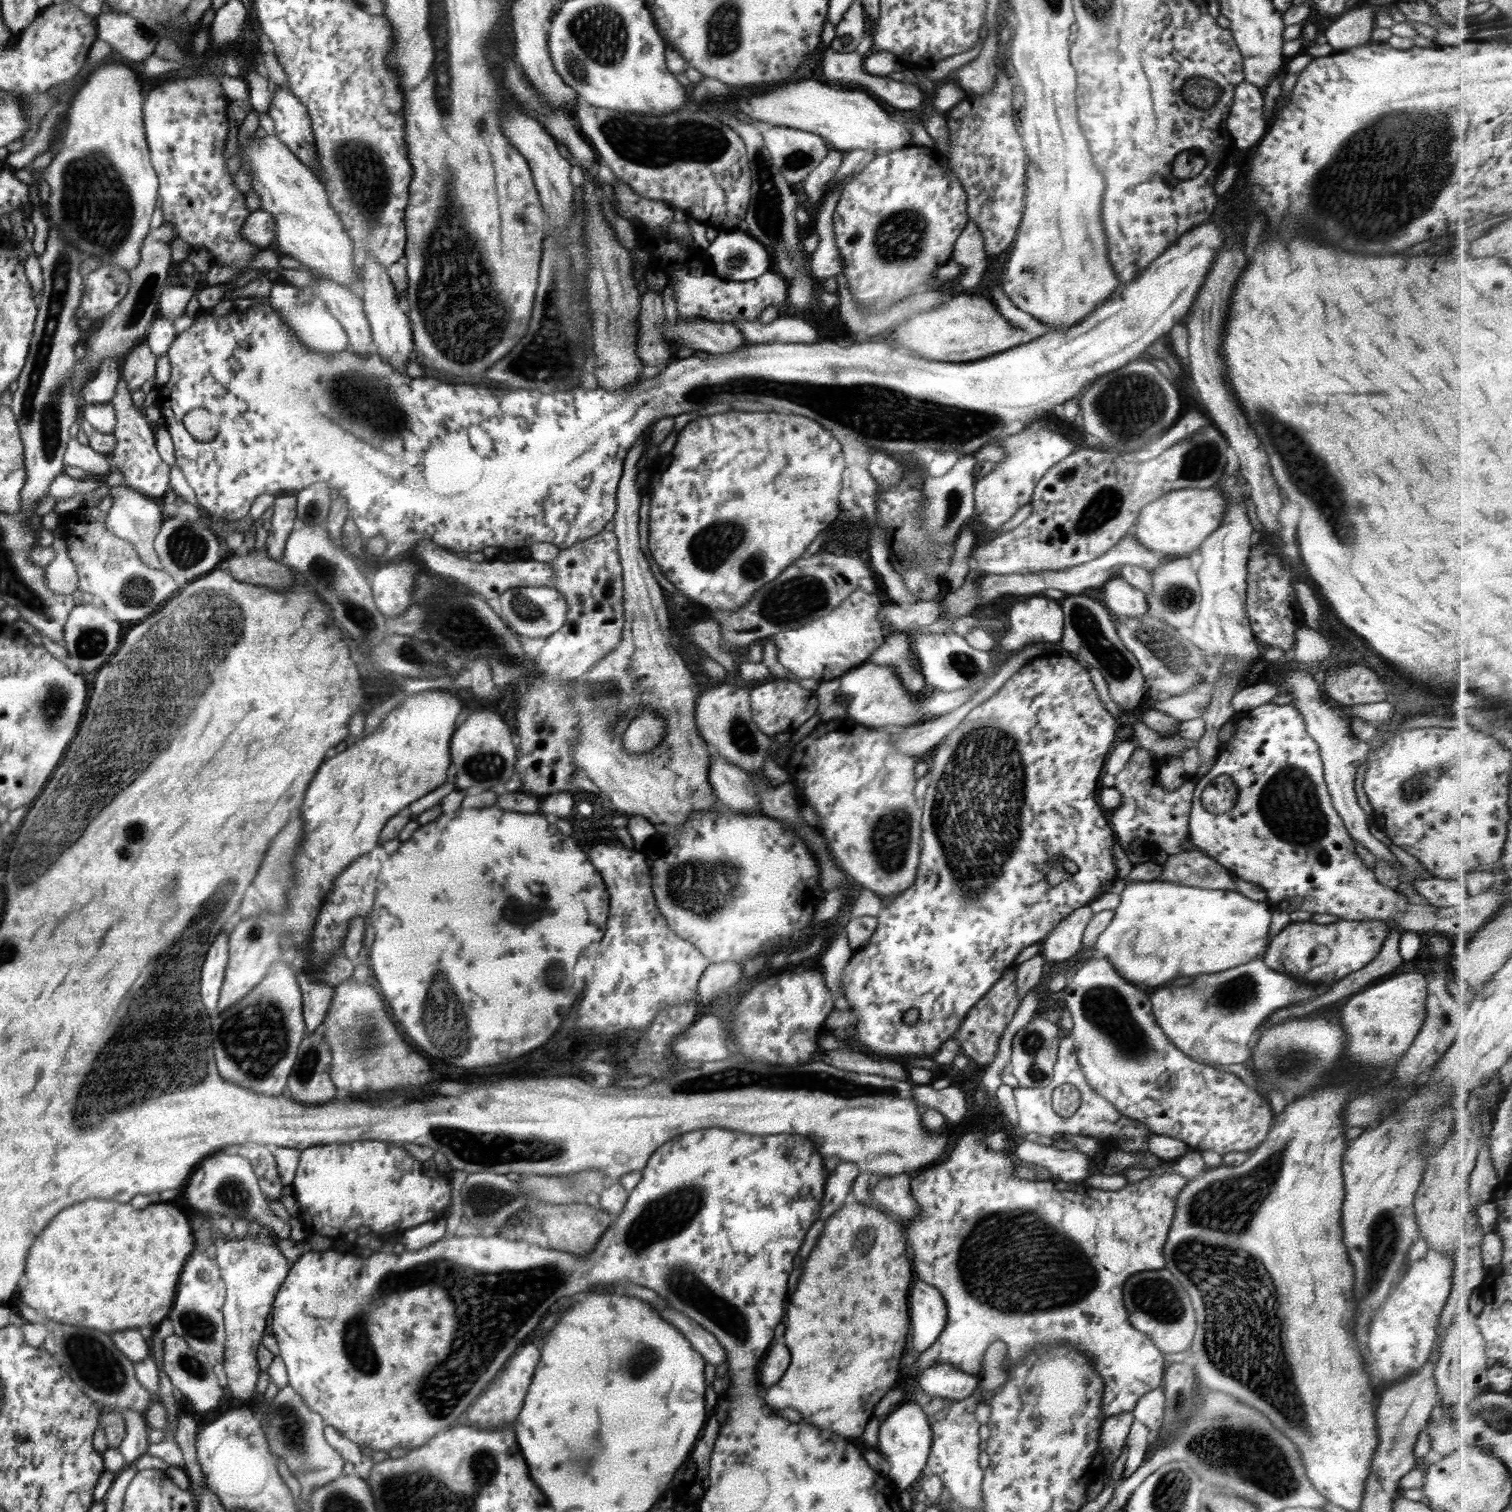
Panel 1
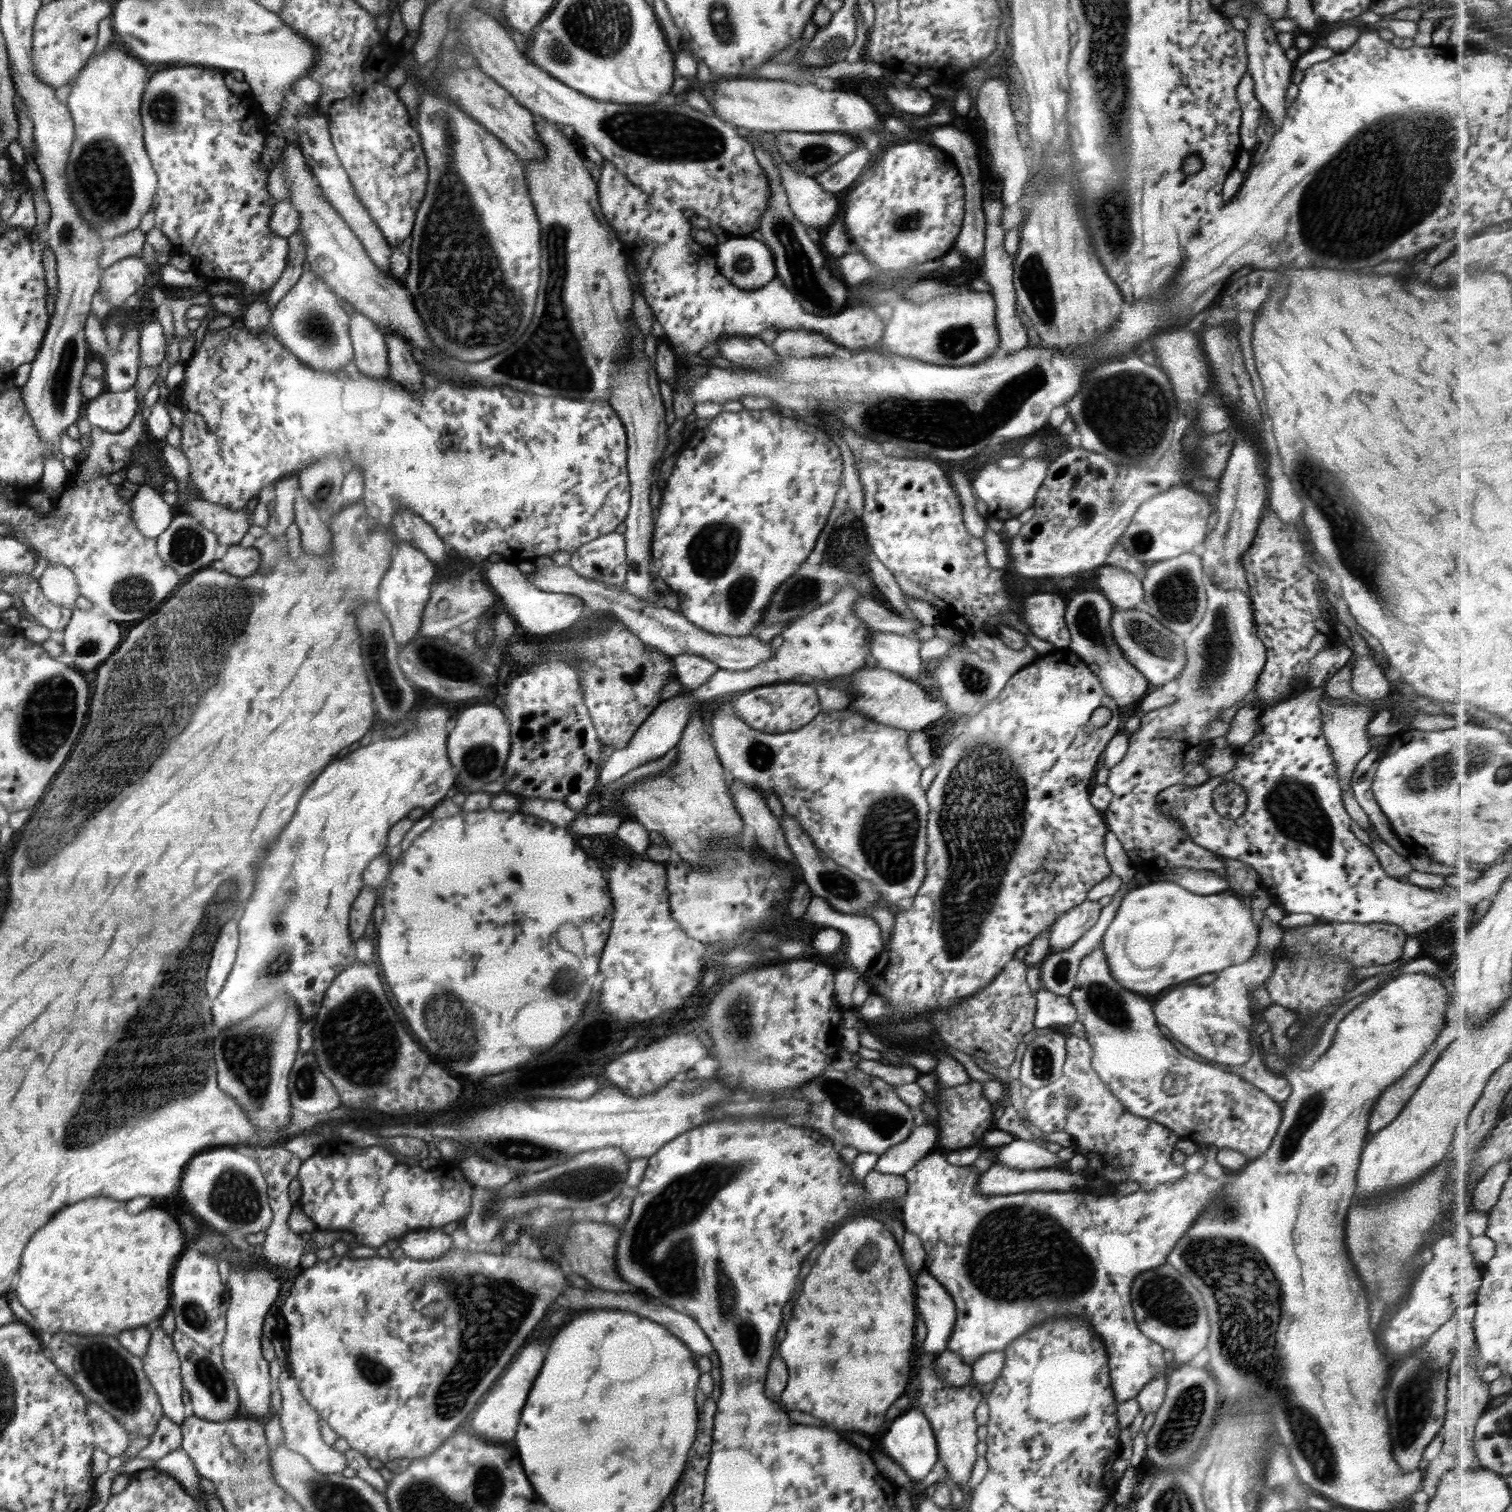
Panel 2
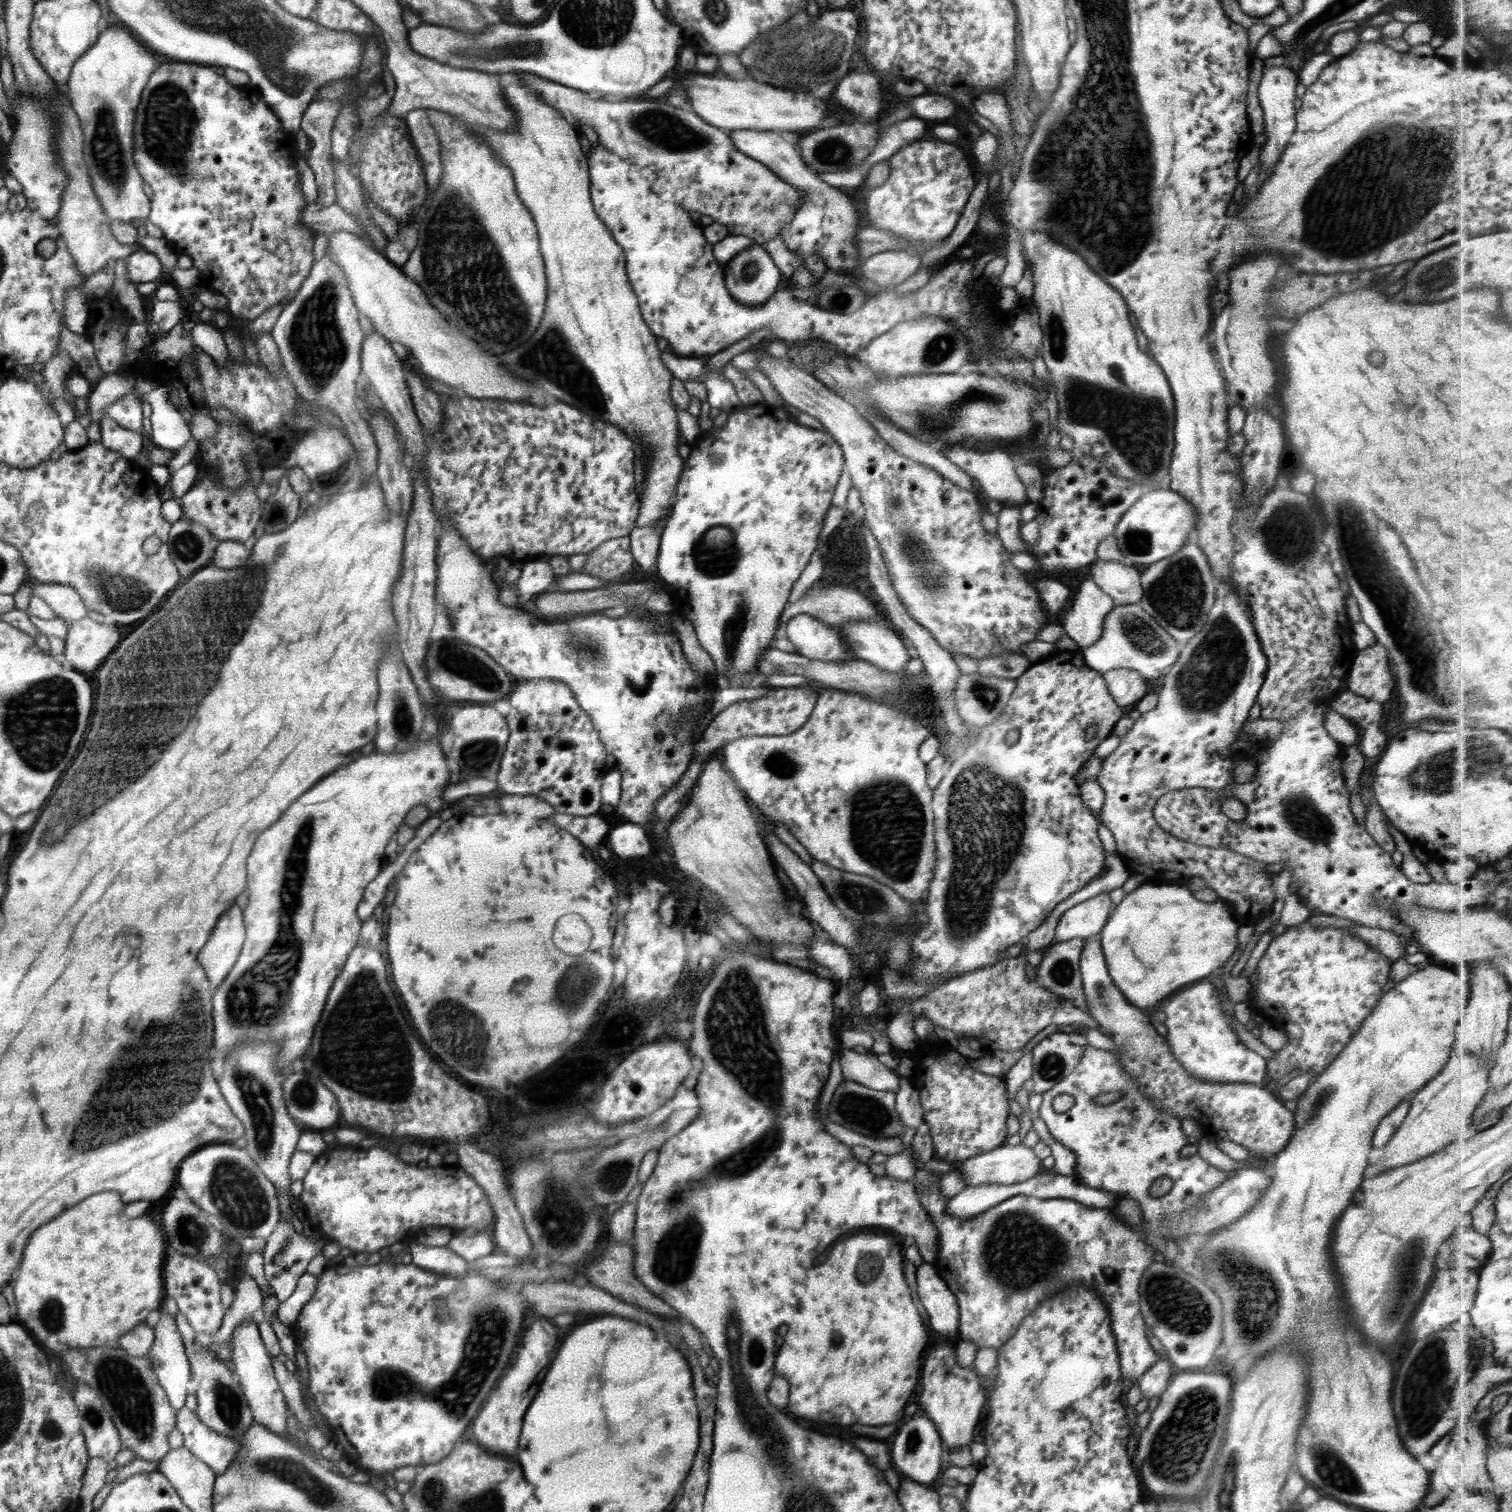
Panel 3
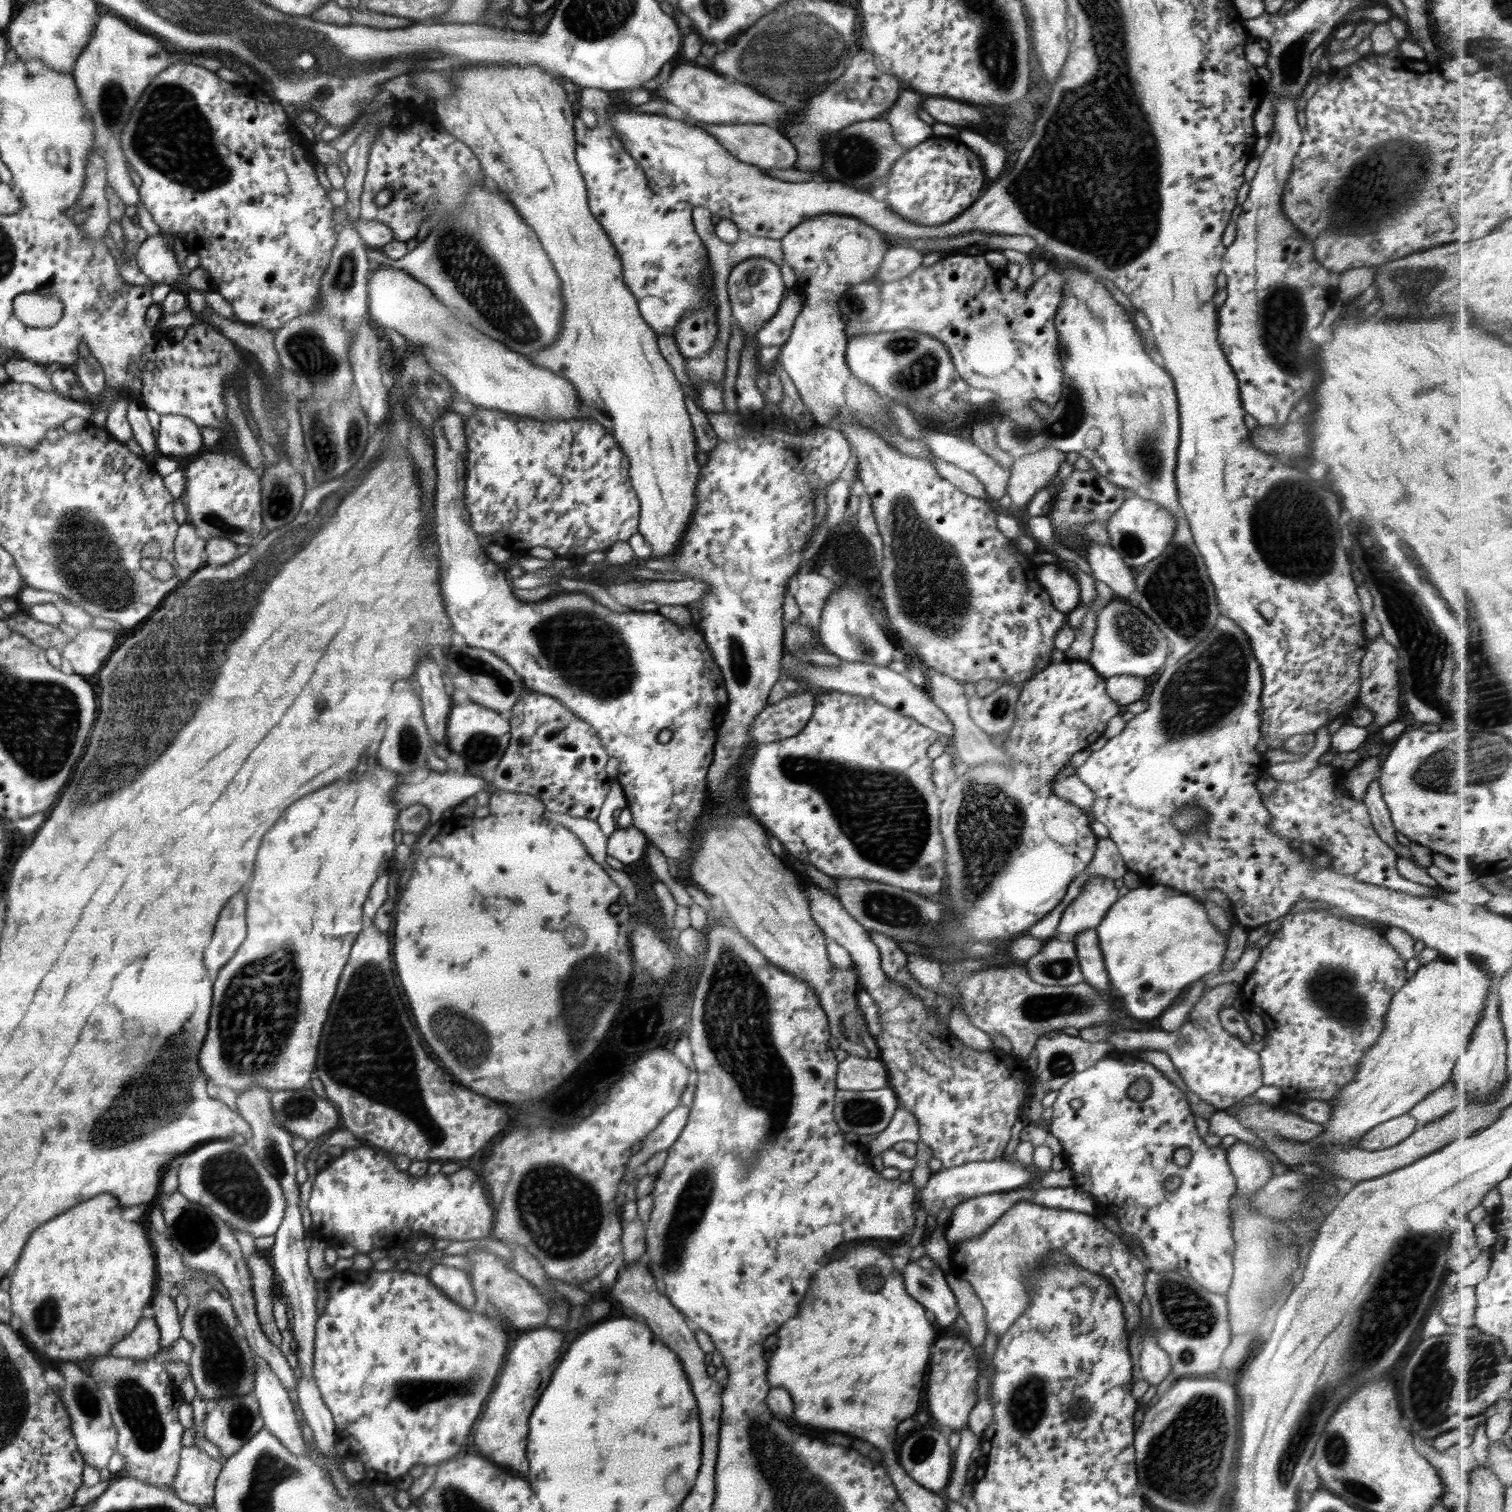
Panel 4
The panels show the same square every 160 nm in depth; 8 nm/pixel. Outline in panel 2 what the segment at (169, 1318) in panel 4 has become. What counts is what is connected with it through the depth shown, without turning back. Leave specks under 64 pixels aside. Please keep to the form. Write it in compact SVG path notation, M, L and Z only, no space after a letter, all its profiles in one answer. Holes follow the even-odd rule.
M162 1327L151 1332L143 1369L159 1396L163 1416L181 1425L189 1406L182 1401L181 1364L172 1337Z

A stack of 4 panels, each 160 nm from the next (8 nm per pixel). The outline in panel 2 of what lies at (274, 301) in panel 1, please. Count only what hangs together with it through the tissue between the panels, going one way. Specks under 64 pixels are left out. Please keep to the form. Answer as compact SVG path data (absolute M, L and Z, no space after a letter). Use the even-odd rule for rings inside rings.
M303 271L298 282L271 311L269 324L277 339L314 370L336 372L353 361L350 317L338 303L337 294L315 273Z

